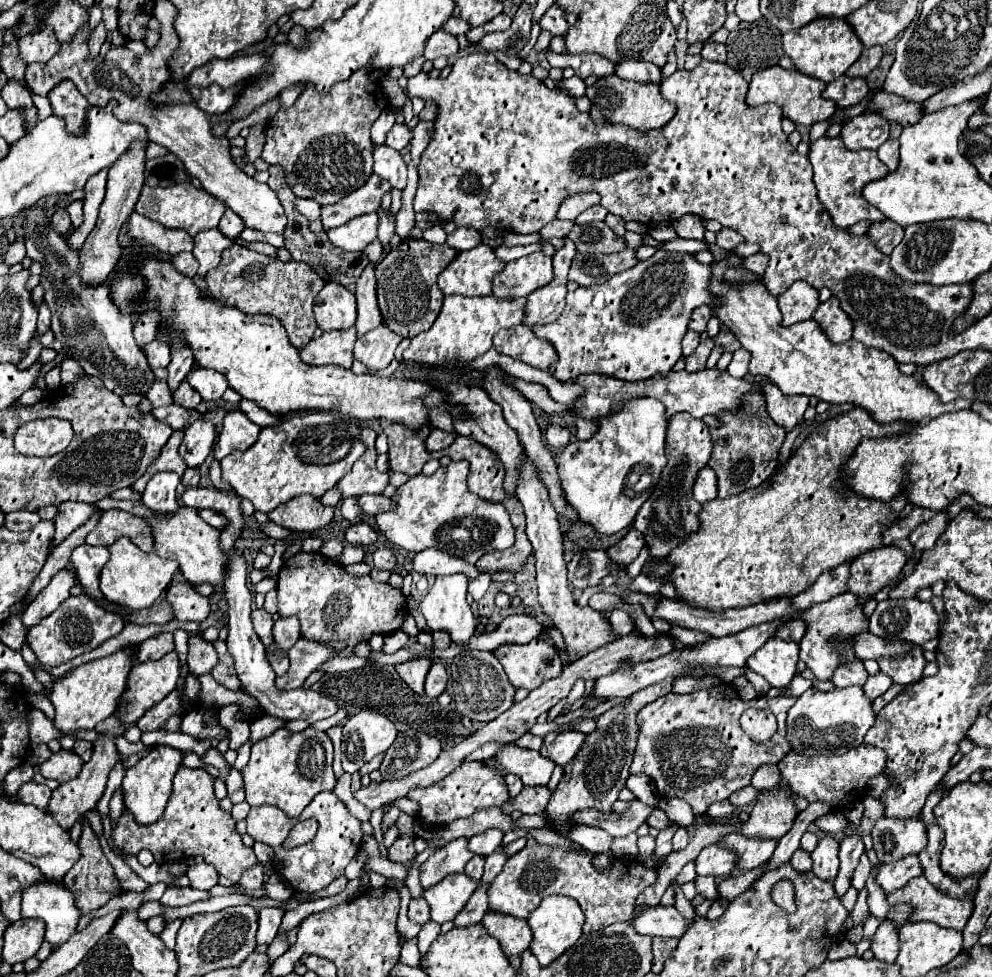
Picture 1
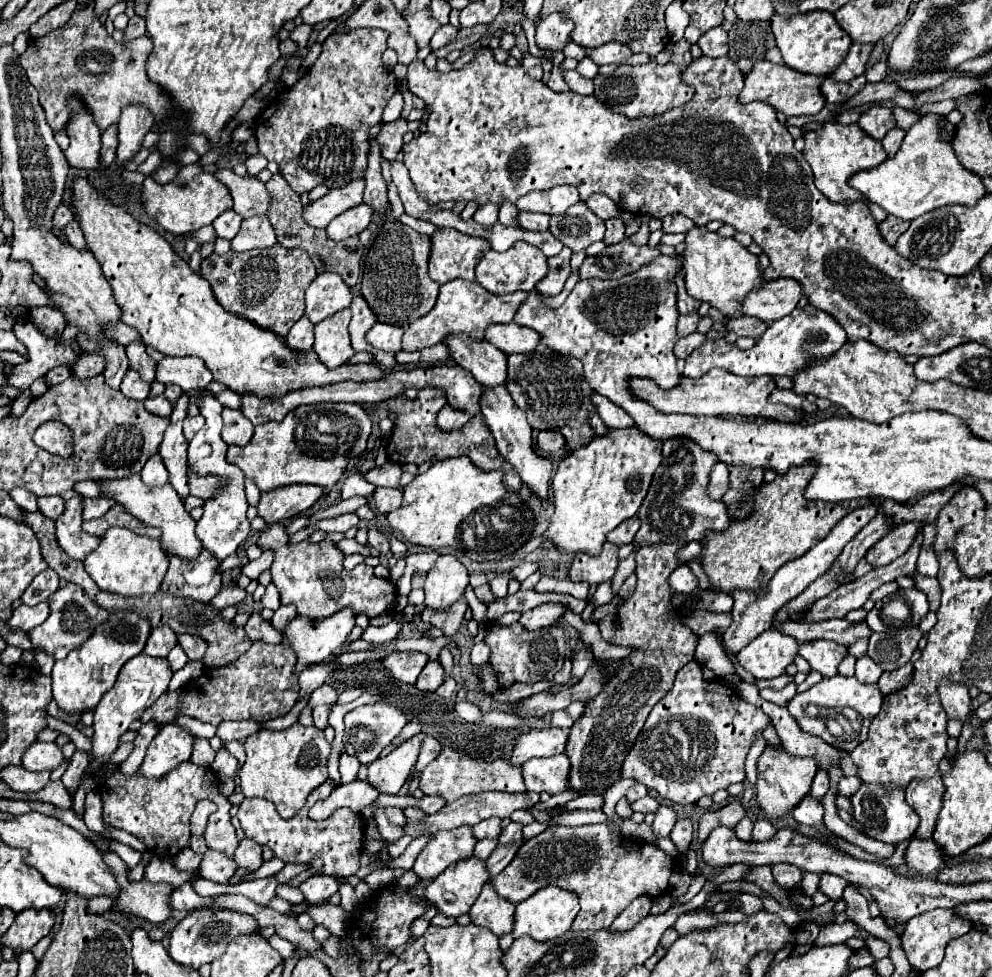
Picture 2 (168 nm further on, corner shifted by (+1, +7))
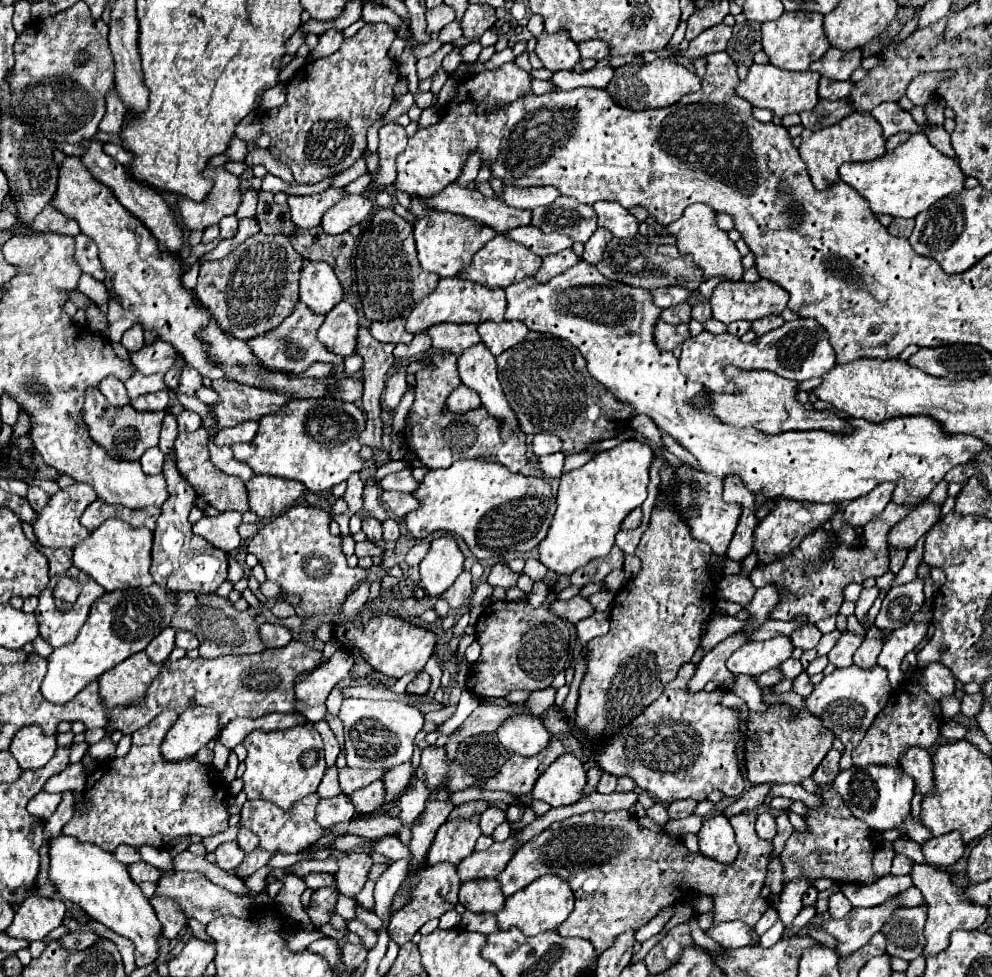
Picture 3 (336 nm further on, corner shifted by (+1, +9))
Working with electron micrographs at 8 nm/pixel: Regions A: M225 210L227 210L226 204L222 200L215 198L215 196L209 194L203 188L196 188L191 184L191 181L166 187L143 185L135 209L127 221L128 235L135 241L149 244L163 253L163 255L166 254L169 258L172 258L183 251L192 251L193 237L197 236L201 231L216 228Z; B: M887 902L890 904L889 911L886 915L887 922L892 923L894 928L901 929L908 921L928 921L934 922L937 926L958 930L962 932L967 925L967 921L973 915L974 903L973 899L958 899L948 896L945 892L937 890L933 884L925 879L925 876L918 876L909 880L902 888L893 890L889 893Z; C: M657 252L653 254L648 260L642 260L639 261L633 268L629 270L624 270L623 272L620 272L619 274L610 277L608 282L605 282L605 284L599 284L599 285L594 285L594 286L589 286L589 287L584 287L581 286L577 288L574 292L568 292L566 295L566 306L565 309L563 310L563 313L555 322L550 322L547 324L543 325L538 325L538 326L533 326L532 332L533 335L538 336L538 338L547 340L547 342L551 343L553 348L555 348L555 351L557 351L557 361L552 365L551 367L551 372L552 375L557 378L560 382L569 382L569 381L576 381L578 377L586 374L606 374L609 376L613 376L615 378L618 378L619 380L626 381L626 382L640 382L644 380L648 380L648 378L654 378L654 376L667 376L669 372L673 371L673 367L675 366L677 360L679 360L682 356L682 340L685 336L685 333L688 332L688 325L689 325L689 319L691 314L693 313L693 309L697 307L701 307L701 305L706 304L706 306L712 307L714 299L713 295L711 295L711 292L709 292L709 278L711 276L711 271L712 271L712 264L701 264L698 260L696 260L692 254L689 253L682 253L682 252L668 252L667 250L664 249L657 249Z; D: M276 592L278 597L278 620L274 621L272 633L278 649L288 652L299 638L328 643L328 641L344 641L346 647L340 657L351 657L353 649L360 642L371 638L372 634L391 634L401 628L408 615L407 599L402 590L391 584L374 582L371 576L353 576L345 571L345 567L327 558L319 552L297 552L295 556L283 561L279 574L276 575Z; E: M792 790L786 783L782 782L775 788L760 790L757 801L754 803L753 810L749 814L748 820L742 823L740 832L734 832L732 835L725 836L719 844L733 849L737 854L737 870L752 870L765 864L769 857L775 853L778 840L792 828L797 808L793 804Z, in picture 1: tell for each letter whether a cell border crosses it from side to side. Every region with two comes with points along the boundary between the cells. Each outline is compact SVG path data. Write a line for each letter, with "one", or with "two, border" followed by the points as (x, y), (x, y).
A: two, border (133, 211), (158, 221), (165, 227), (183, 229), (192, 238)
B: two, border (890, 905), (902, 902), (911, 904), (915, 909), (911, 919)
C: one
D: two, border (278, 617), (293, 615), (299, 622), (299, 630), (302, 636)
E: two, border (739, 832), (747, 835), (769, 837), (777, 841)

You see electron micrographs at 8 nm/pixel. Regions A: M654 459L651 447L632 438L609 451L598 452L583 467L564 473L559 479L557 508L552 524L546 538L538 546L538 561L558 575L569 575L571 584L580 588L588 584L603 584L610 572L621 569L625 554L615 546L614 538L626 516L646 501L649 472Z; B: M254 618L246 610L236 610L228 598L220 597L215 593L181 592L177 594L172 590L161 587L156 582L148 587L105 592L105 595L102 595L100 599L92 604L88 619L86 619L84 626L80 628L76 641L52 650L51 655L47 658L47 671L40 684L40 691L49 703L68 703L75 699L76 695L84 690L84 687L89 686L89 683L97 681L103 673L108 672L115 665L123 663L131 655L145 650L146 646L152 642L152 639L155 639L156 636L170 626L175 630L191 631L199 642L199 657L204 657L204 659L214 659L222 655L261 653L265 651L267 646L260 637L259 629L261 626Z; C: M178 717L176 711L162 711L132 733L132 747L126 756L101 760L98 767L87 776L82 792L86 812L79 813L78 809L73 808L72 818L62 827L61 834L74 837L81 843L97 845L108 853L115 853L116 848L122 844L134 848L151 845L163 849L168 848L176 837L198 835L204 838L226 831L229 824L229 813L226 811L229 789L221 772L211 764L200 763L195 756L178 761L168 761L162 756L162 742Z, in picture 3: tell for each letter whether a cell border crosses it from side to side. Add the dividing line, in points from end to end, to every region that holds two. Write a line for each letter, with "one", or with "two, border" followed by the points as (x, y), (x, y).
A: two, border (614, 545), (605, 555), (592, 558), (578, 567), (569, 576)
B: two, border (177, 594), (175, 613), (170, 621), (171, 625)
C: one

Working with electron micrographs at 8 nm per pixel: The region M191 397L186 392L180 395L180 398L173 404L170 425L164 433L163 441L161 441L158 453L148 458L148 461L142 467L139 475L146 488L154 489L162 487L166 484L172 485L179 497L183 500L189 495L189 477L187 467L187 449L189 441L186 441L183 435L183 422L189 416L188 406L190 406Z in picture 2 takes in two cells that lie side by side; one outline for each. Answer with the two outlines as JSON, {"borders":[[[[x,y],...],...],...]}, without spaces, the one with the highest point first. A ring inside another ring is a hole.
{"borders":[[[[186,392],[173,404],[170,425],[164,433],[159,447],[161,461],[169,473],[169,484],[183,500],[189,495],[189,477],[187,467],[187,449],[189,441],[183,435],[183,422],[189,416],[188,406],[191,397]]],[[[155,453],[142,467],[139,475],[146,488],[154,489],[169,484],[169,473],[165,469],[164,462],[161,461],[161,455]]]]}

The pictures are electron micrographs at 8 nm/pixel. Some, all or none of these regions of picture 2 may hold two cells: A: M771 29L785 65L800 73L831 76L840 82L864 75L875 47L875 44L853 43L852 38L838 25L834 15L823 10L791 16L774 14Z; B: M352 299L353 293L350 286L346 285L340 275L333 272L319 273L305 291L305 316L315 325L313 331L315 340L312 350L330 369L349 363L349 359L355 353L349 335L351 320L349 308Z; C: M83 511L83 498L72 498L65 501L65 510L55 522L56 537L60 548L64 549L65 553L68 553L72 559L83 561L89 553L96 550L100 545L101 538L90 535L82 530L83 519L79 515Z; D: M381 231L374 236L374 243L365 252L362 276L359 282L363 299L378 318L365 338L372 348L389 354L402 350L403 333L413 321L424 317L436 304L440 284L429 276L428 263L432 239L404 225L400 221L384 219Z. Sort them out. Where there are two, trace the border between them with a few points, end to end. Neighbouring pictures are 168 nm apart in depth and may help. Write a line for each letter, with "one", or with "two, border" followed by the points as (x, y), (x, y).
A: two, border (853, 44), (849, 47), (841, 62), (829, 75)
B: two, border (348, 308), (342, 308), (324, 318), (315, 326)
C: one
D: two, border (378, 322), (396, 324), (404, 330)

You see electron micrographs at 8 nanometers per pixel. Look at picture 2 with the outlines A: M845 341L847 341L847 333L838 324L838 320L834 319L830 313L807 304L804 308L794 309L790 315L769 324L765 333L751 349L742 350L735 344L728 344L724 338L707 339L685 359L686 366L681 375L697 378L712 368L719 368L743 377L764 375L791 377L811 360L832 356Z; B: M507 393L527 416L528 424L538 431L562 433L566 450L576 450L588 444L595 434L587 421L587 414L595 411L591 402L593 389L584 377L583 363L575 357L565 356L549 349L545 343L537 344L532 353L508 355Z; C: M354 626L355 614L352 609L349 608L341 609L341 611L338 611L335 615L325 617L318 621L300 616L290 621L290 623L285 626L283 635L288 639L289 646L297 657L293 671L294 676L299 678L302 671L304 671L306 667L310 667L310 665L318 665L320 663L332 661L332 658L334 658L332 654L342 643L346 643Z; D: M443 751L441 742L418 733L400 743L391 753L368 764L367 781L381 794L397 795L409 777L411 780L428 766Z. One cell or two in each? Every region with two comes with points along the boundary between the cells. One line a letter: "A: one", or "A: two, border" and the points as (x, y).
A: one
B: one
C: one
D: two, border (425, 736), (421, 741), (414, 766)

